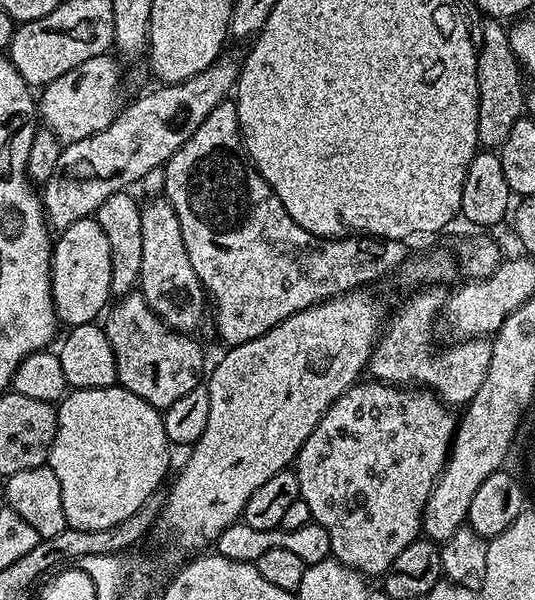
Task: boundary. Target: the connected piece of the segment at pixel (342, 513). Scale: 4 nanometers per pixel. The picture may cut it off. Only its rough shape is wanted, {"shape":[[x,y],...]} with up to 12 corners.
{"shape":[[354,383],[295,460],[330,556],[381,577],[422,534],[459,419]]}

